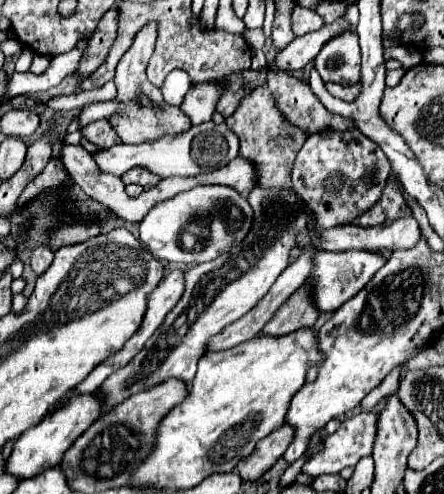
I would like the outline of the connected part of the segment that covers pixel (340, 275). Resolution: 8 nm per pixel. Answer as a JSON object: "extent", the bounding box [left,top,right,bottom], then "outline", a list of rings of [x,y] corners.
{"extent":[314,250,386,312],"outline":[[[348,250],[348,252],[318,252],[314,258],[314,302],[320,308],[320,312],[334,312],[338,310],[346,300],[356,296],[370,278],[384,266],[386,258],[378,252],[364,252],[364,250]]]}

